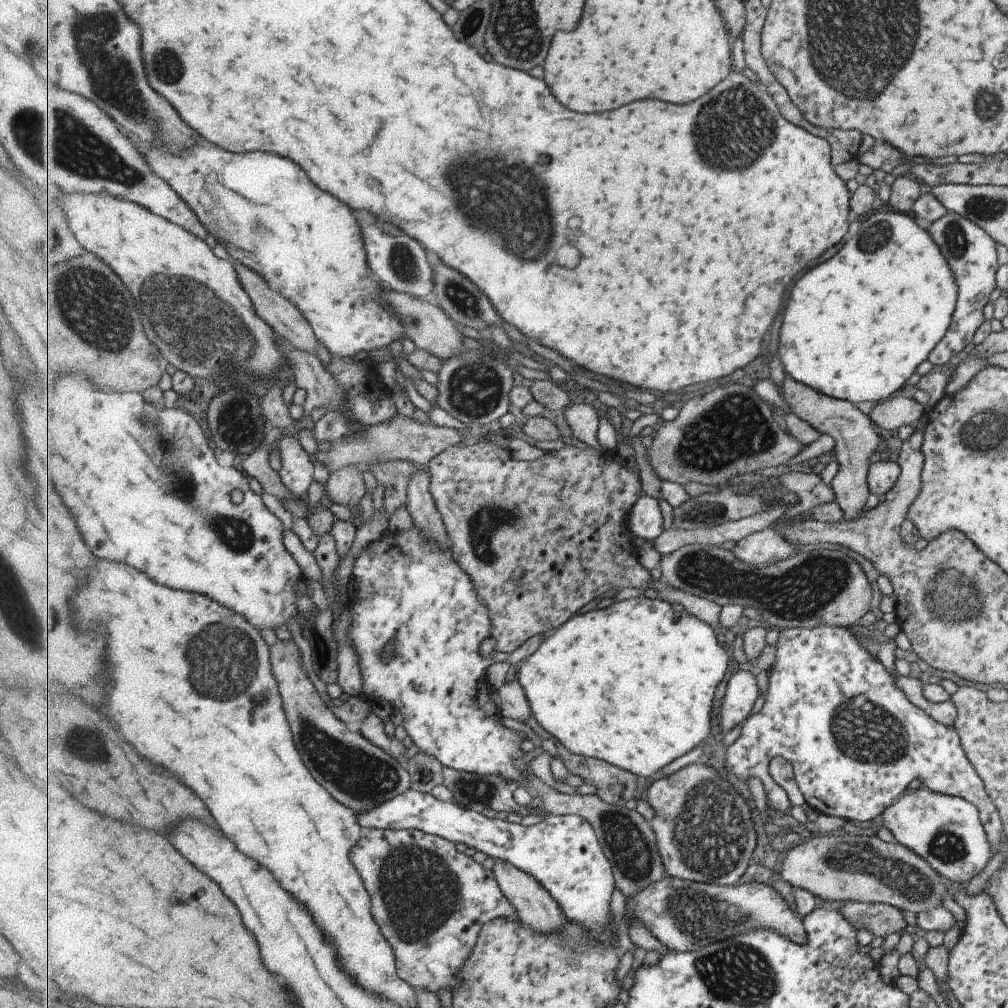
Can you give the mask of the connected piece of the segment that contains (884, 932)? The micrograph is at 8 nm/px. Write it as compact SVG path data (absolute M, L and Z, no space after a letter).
M846 900L841 907L842 916L854 924L857 930L866 928L873 934L873 938L884 937L904 932L907 923L902 912L887 903L866 903Z

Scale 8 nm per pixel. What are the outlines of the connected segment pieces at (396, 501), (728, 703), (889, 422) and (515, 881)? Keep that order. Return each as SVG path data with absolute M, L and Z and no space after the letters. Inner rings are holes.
M392 460L392 462L372 464L371 468L385 489L385 504L389 513L394 514L402 506L408 508L410 480L418 474L416 464L408 460L398 460L398 462Z
M745 669L734 674L730 679L720 710L721 730L724 735L742 724L752 714L760 698L760 684L756 676L757 671L750 672Z
M897 395L874 406L869 418L882 429L896 430L908 424L915 424L924 413L923 404Z
M500 858L495 860L494 872L501 884L502 891L516 906L521 920L526 920L526 924L530 924L530 927L537 932L546 932L546 935L554 935L554 932L564 930L564 926L568 924L568 918L566 918L561 905L542 882L538 882L532 874L526 874L512 862L506 862Z

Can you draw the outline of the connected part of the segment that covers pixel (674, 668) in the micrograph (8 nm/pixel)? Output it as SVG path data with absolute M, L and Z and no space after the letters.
M639 597L614 603L611 607L602 610L595 609L586 614L580 614L566 622L564 626L556 630L553 636L546 638L541 647L525 660L519 673L519 680L530 698L534 717L546 731L554 736L560 746L572 750L578 756L610 762L610 764L627 769L646 779L658 774L674 760L701 747L702 742L709 742L712 739L712 730L714 730L712 716L714 716L716 694L718 694L720 682L726 678L726 674L730 670L732 659L733 654L723 643L723 636L718 636L716 630L708 622L696 617L687 609L678 612L674 604L660 597L654 598L654 600Z

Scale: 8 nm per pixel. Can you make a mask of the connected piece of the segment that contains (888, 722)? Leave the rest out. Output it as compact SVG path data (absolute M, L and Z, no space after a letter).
M824 625L787 629L781 632L776 648L778 661L769 671L770 684L764 707L744 724L740 737L726 750L726 768L732 774L746 783L749 778L759 779L764 784L770 808L777 814L789 811L790 796L773 776L774 760L784 756L793 765L796 781L810 808L821 815L851 822L871 821L898 800L913 780L922 780L923 786L932 792L958 796L970 802L985 825L992 852L994 855L998 852L1000 842L1007 838L998 808L992 804L982 778L966 757L955 728L939 724L924 710L914 706L896 688L892 674L882 662L858 644L856 634L846 628Z

